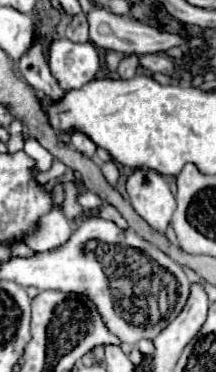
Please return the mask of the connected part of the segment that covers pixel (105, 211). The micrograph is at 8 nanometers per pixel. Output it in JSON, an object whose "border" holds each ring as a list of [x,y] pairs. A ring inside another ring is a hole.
{"border":[[[107,204],[107,206],[103,206],[103,208],[99,210],[99,214],[97,214],[97,216],[99,216],[99,218],[113,220],[113,222],[115,222],[119,228],[127,228],[127,222],[125,222],[125,218],[123,218],[123,216],[121,216],[121,214],[119,214],[119,212],[113,208],[113,206],[109,206],[109,204]]]}

